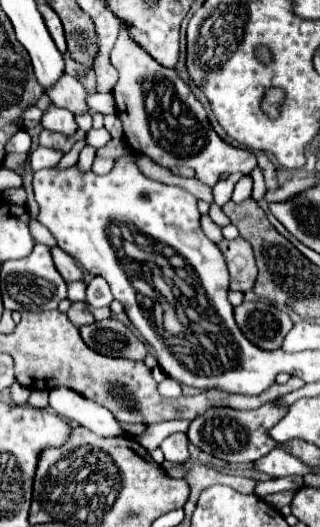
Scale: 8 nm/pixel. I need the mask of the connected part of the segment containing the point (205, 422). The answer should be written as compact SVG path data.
M269 401L265 405L261 405L259 409L253 411L239 411L239 409L229 409L229 407L213 407L207 409L203 415L195 417L187 429L187 437L193 445L197 445L201 451L207 453L215 453L215 457L229 461L229 463L253 463L257 459L261 459L263 455L267 455L273 445L277 445L267 431L279 423L287 413L287 407L277 403L277 401Z

